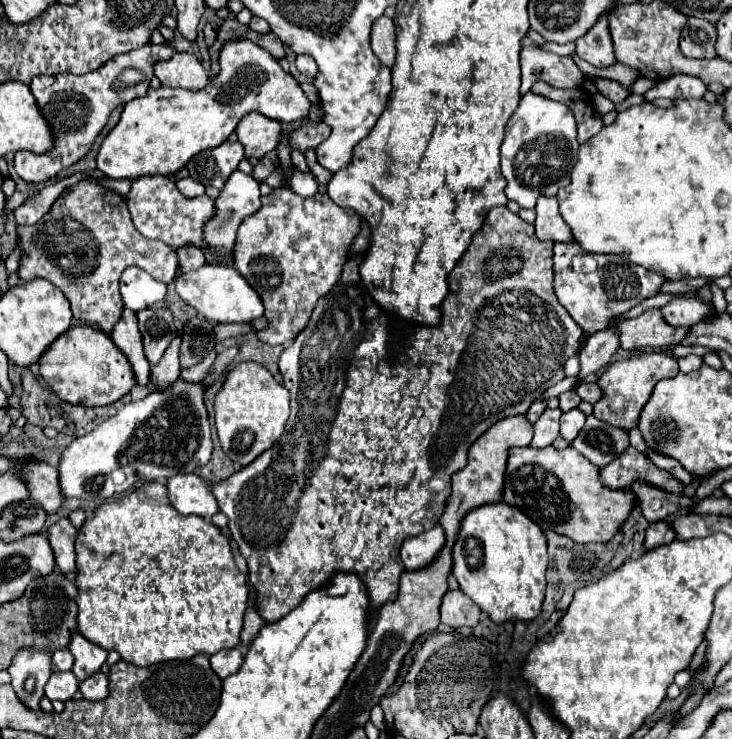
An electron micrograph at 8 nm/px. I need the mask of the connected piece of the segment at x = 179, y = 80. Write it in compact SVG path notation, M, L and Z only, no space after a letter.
M175 52L173 58L157 62L155 76L161 80L161 86L185 90L201 90L209 82L203 64L187 52Z

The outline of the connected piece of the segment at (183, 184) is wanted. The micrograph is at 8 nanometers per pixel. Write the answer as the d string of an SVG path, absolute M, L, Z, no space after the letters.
M193 178L177 180L177 188L179 188L179 192L181 192L185 198L195 198L195 196L205 194L205 186L199 184L199 182L195 182Z

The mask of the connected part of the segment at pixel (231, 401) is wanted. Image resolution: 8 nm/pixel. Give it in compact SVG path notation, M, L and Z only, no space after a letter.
M257 362L237 364L225 378L223 388L215 396L215 428L223 452L237 464L247 466L259 454L269 450L285 432L289 418L289 392L267 368Z

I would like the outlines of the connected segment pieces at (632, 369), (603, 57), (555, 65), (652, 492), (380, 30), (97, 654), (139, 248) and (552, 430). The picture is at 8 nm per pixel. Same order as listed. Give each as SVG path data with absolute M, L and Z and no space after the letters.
M653 352L653 354L639 356L639 358L629 358L629 360L617 360L617 362L609 364L607 370L599 376L599 386L603 390L603 396L599 402L593 404L593 416L611 426L631 430L637 426L639 414L641 414L643 406L647 404L655 384L663 378L673 378L677 374L679 374L677 360L673 356L665 356L661 352Z
M605 14L599 16L599 20L587 30L587 34L575 40L575 46L577 46L575 52L595 68L607 68L617 62Z
M537 44L521 48L521 94L529 92L535 82L555 84L555 88L581 88L585 76L569 56L557 56Z
M635 482L631 486L631 490L635 492L637 504L641 506L641 512L649 522L657 522L657 520L677 514L681 510L681 506L683 506L683 510L687 510L697 500L697 498L687 498L687 496L677 496L677 494L665 492L661 488L645 484L645 482Z
M381 16L371 28L371 48L375 56L385 64L393 66L395 62L395 24L391 18Z
M75 632L75 636L71 636L69 642L69 652L75 658L73 664L73 674L79 680L85 680L89 676L93 676L95 672L99 672L99 668L105 664L107 660L107 652L103 648L99 648L97 644L91 644L87 638L83 638L79 632Z
M89 178L69 186L69 192L63 194L51 206L51 212L47 212L47 216L43 216L43 220L39 220L33 226L19 226L17 234L19 234L19 244L23 248L21 266L19 266L21 282L31 282L37 278L49 280L67 296L75 320L85 322L85 324L95 324L93 328L99 328L107 334L113 330L113 326L117 324L117 320L123 312L123 300L119 294L119 278L127 266L143 268L155 280L159 280L163 284L169 284L177 274L175 250L163 242L147 240L145 236L141 236L131 222L125 198L113 190L107 190L107 188L91 182Z
M545 410L539 416L539 420L535 422L535 436L531 440L531 448L545 448L553 444L553 440L559 436L561 415L561 410Z

